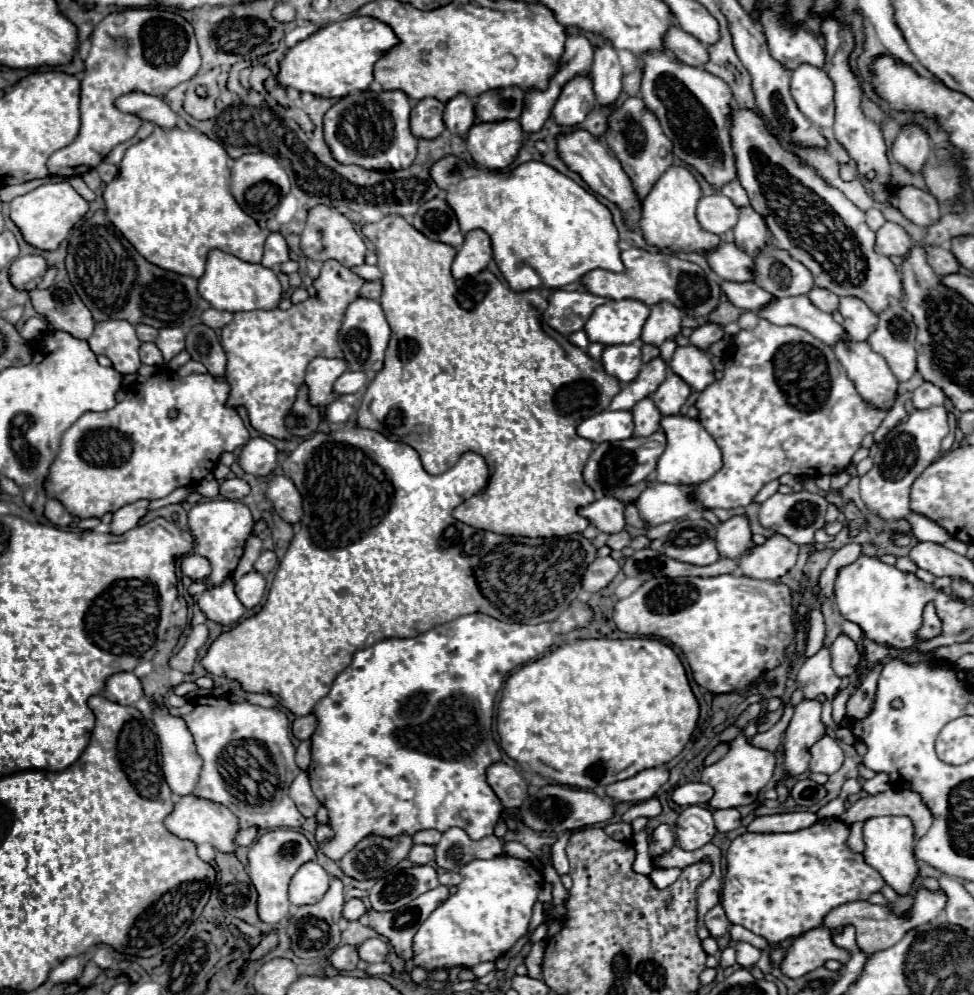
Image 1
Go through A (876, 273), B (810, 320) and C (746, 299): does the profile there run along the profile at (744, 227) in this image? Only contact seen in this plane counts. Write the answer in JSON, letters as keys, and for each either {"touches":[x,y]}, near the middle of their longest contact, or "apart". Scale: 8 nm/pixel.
{"A":{"touches":[763,221]},"B":"apart","C":"apart"}

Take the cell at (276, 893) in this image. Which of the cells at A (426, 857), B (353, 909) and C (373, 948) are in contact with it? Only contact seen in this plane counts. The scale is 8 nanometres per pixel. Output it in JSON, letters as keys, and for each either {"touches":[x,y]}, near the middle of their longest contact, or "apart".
{"A":"apart","B":"apart","C":"apart"}

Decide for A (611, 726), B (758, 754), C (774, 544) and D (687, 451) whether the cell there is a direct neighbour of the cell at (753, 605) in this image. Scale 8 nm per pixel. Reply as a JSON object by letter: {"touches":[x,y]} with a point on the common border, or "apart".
{"A":{"touches":[652,636]},"B":"apart","C":{"touches":[755,578]},"D":"apart"}

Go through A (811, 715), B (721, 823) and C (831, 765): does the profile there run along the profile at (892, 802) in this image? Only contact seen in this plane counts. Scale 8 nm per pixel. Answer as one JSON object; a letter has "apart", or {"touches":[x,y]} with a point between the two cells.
{"A":"apart","B":"apart","C":"apart"}

